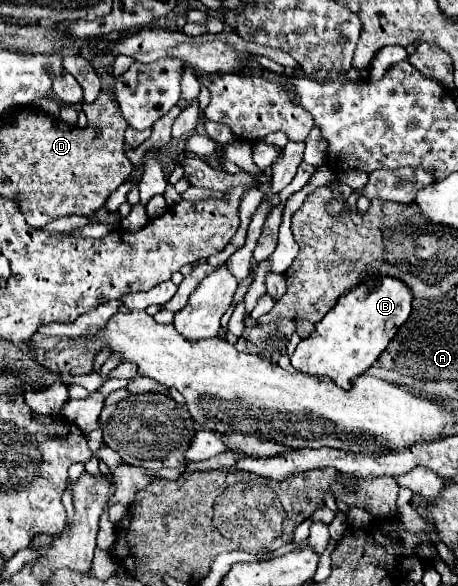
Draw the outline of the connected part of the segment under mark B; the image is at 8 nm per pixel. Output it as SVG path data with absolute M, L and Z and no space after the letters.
M372 275L360 283L360 287L346 291L336 307L316 323L314 333L302 339L292 353L294 369L308 375L328 375L338 387L348 389L356 375L362 375L386 349L396 335L398 327L408 319L412 311L412 293L406 283L388 275Z

